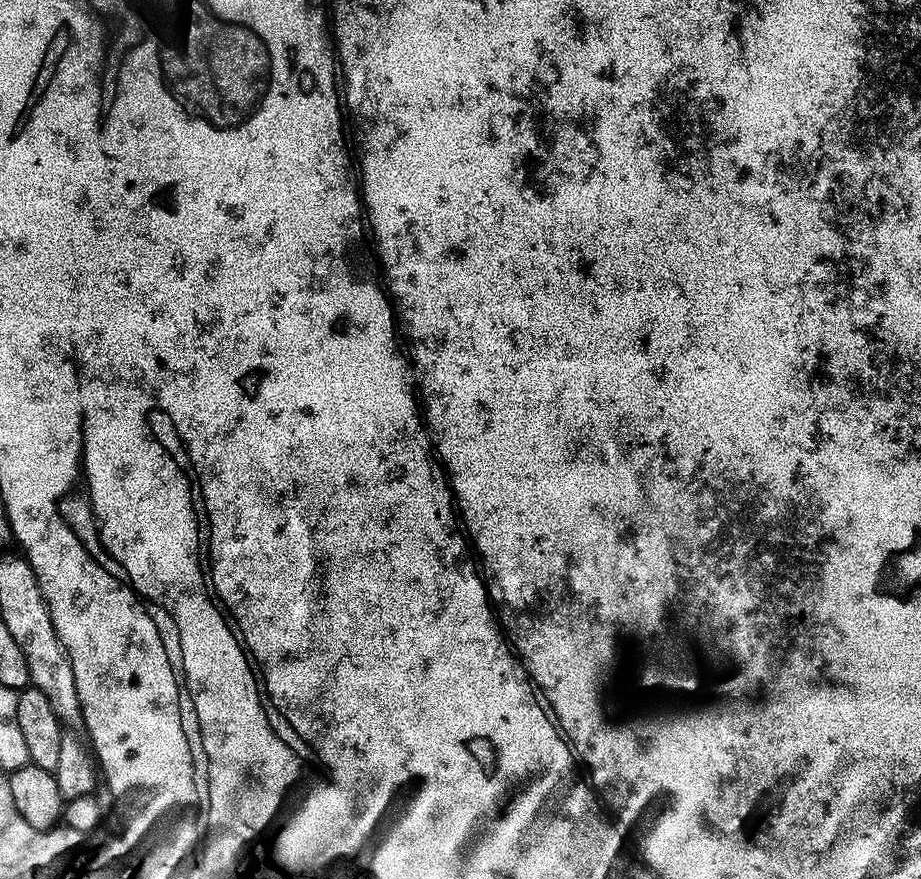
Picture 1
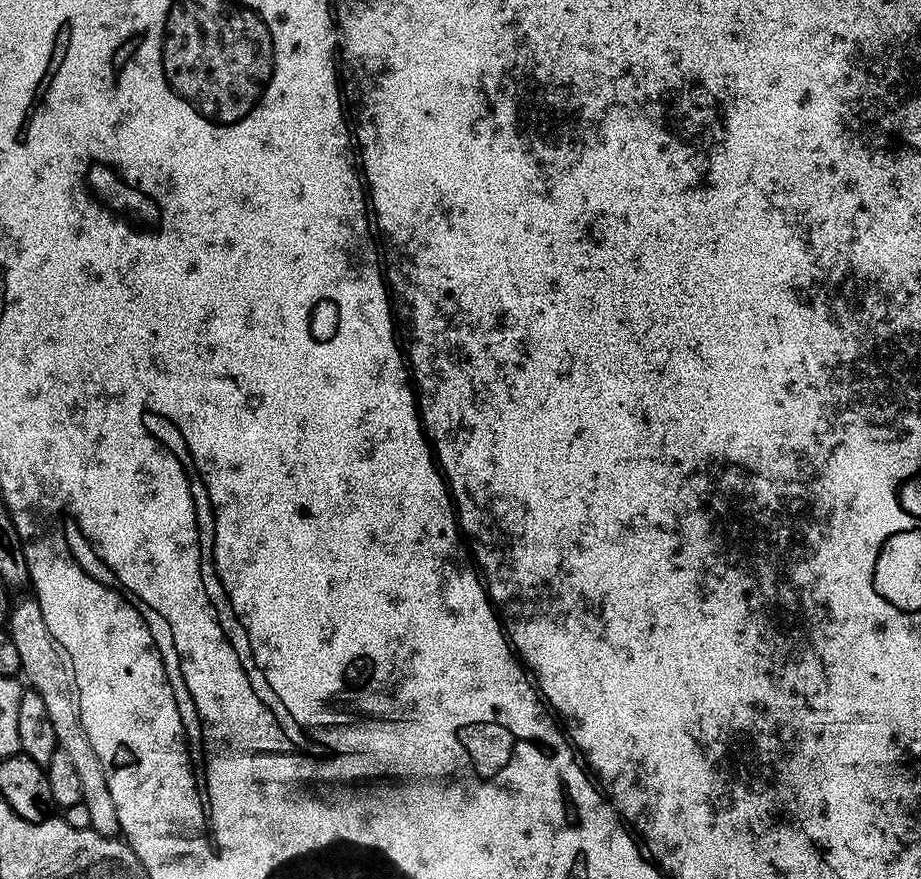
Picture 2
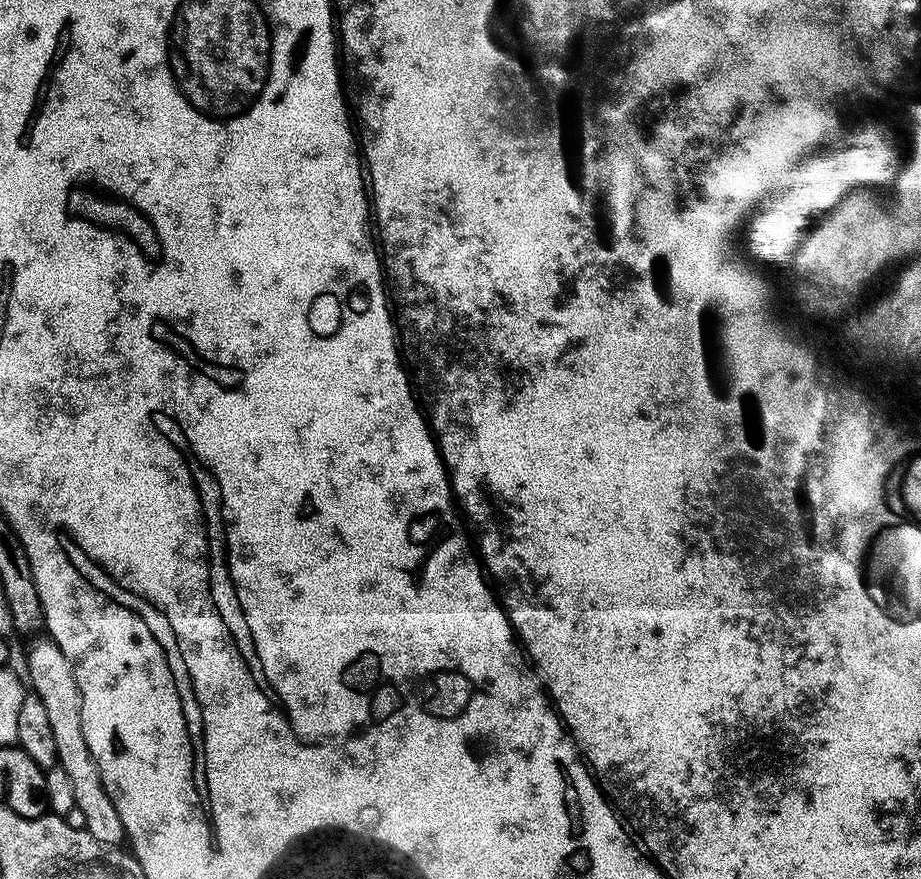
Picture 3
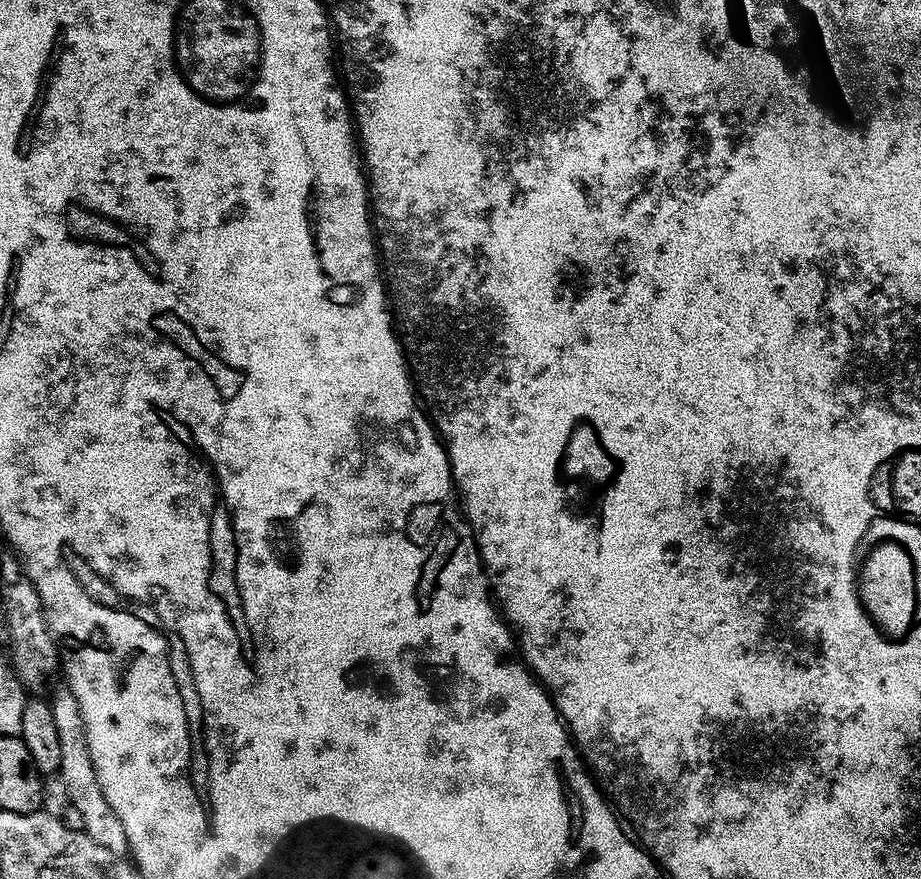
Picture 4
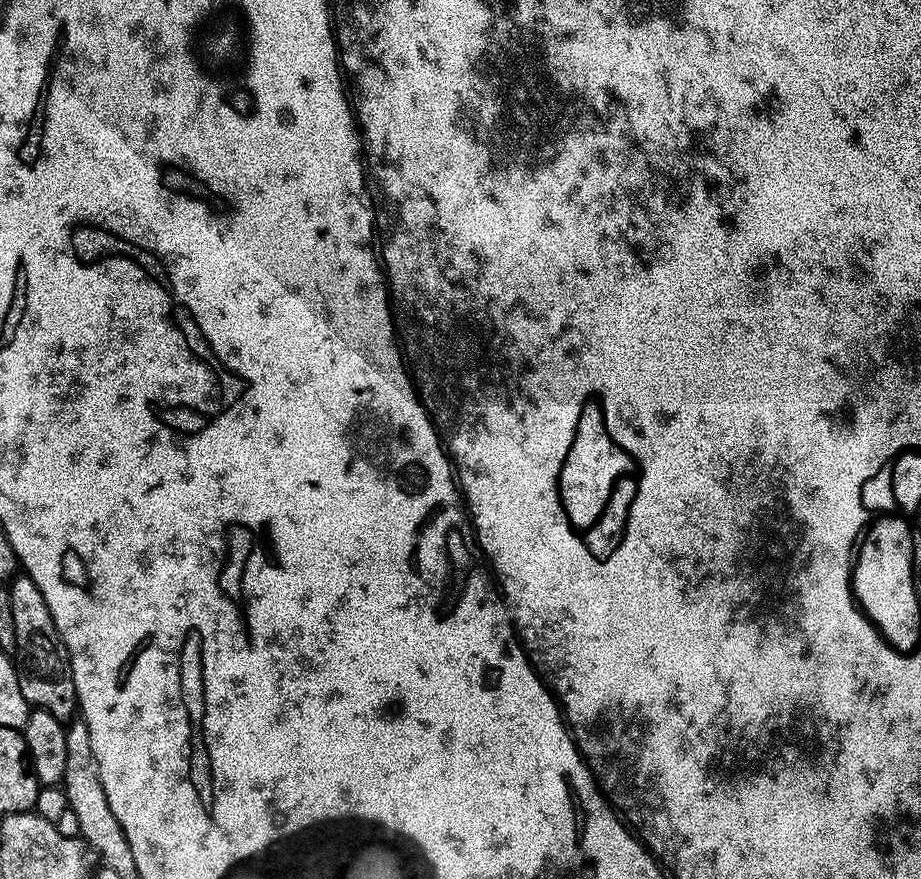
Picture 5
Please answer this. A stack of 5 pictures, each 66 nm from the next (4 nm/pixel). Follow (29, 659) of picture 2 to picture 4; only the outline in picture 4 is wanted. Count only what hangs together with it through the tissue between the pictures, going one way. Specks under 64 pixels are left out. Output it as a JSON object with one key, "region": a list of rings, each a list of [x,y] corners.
{"region":[[[63,690],[50,703],[54,714],[54,727],[58,730],[58,743],[62,749],[62,762],[59,776],[66,782],[66,790],[70,790],[70,802],[74,810],[82,814],[83,832],[98,846],[109,848],[113,857],[120,858],[128,852],[126,826],[114,814],[110,802],[106,802],[106,794],[102,794],[102,786],[98,786],[98,774],[94,774],[94,762],[90,762],[90,746],[86,742],[86,726],[82,722],[82,714],[78,702],[71,690]]]}

